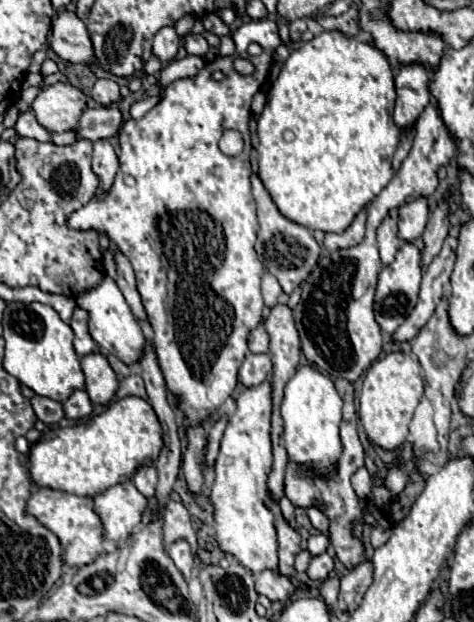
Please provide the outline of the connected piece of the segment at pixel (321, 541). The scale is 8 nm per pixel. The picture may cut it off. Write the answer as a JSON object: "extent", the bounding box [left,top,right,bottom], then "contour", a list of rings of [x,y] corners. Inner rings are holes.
{"extent":[307,533,329,555],"contour":[[[317,533],[317,535],[313,535],[313,537],[309,539],[307,549],[309,549],[311,555],[319,555],[319,553],[325,553],[327,545],[329,545],[329,537],[327,537],[325,533]]]}

